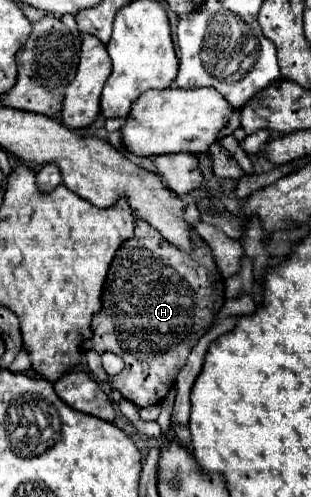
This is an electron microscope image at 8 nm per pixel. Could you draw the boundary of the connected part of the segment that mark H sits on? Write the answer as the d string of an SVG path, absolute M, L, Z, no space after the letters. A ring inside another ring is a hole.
M144 219L136 221L136 235L120 245L116 257L108 269L108 281L102 291L102 309L94 313L92 337L82 341L84 349L94 349L98 353L112 351L126 363L122 373L112 377L112 385L122 393L124 399L132 401L136 407L158 405L168 389L174 385L178 371L186 365L192 347L198 343L202 333L210 327L214 315L224 303L224 277L220 275L210 247L192 229L190 233L192 249L184 251L168 243L158 229L154 229Z

